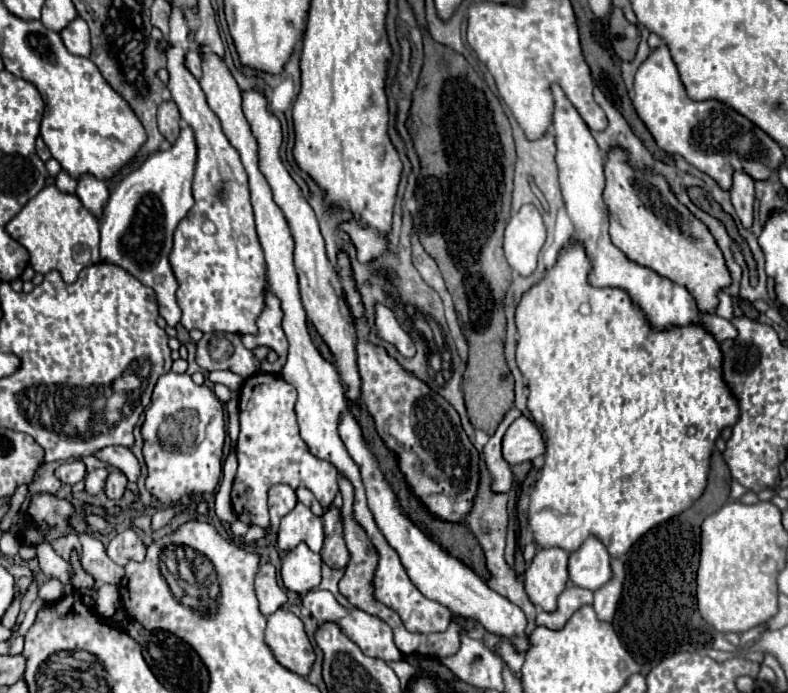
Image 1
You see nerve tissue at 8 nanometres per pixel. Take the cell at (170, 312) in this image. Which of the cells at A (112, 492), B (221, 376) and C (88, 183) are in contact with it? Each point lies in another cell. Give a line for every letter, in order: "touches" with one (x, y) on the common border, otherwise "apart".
A: apart
B: apart
C: touches (106, 202)

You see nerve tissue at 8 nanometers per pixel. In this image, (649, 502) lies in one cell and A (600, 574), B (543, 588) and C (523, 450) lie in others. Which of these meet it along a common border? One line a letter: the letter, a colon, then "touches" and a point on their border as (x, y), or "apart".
A: touches (599, 540)
B: touches (554, 547)
C: touches (543, 436)

